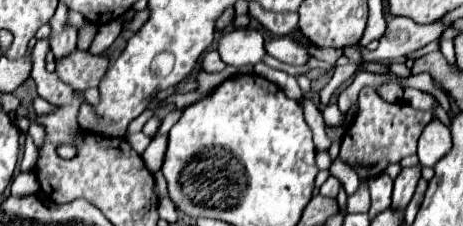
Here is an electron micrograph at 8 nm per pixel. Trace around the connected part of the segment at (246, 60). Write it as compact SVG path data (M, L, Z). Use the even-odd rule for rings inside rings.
M235 29L219 41L221 59L239 69L245 65L257 65L267 55L265 39L257 29Z

